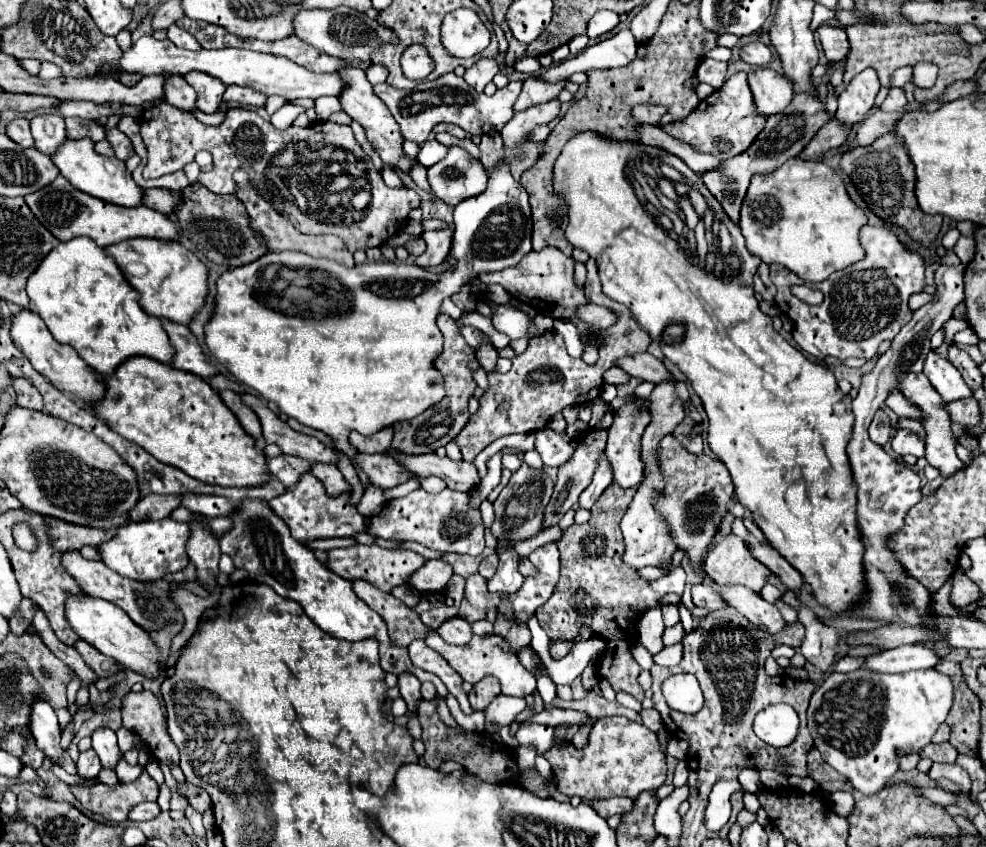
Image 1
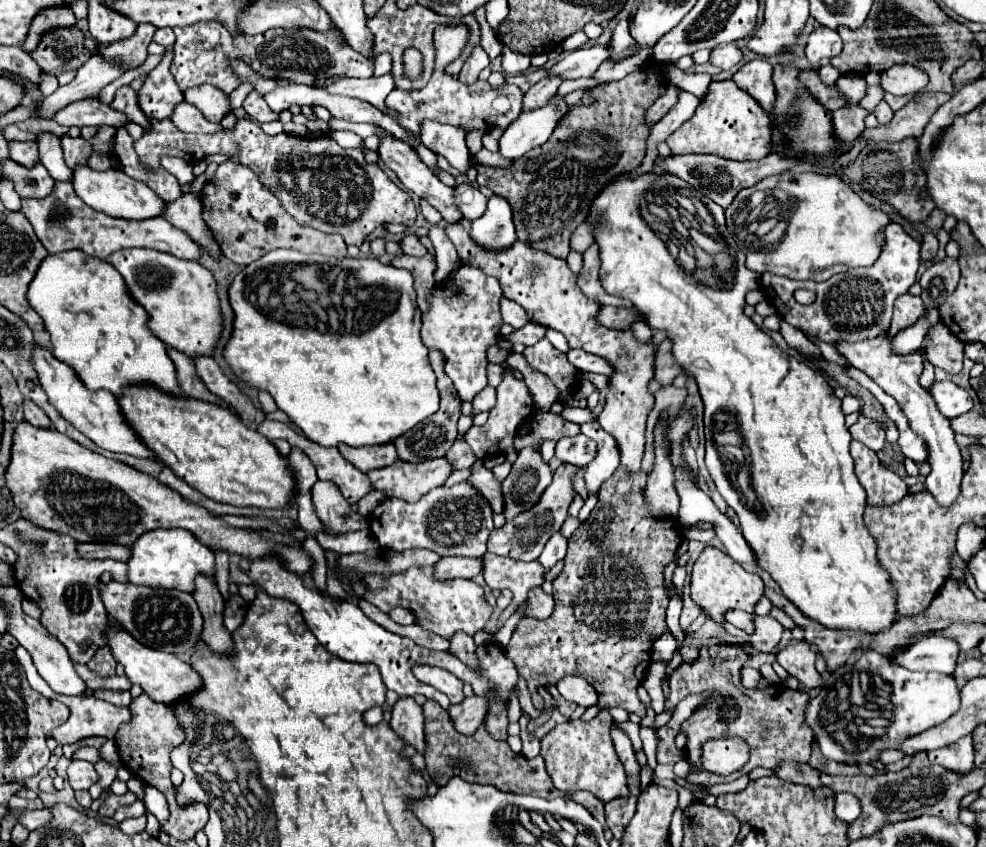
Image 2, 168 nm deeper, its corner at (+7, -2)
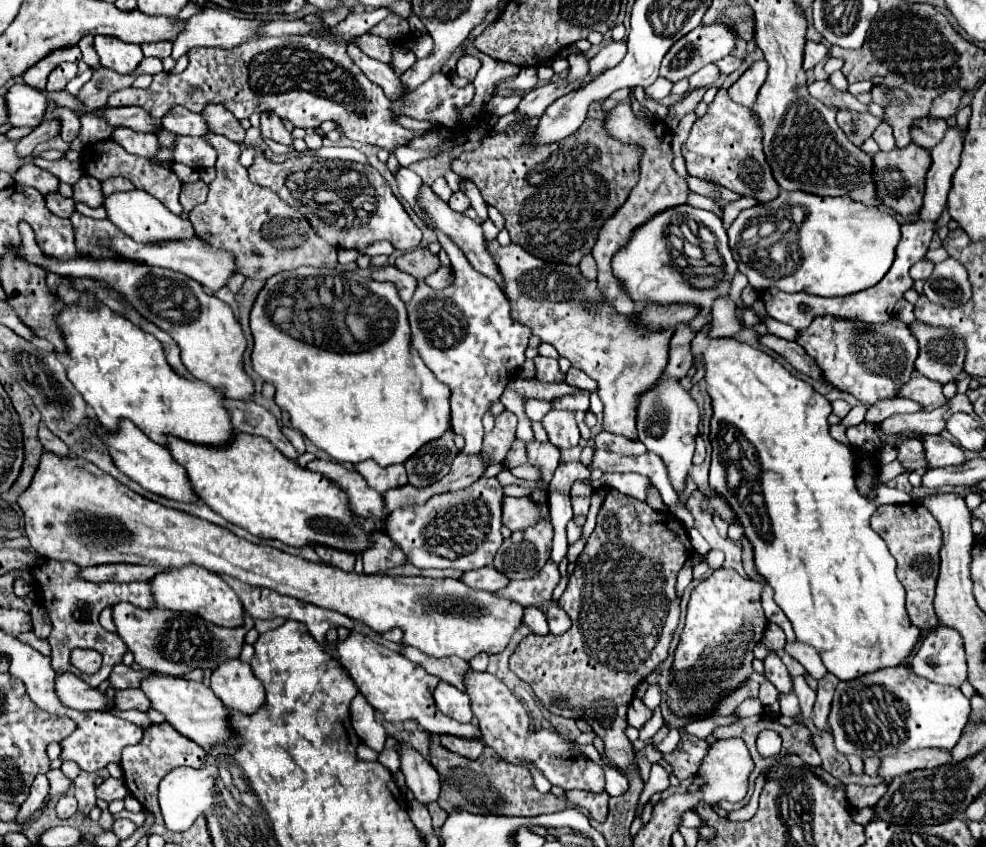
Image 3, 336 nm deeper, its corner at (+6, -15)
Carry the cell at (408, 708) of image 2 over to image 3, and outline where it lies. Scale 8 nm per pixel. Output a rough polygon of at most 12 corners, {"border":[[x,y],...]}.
{"border":[[399,745],[401,771],[415,799],[439,797],[439,775],[415,749]]}

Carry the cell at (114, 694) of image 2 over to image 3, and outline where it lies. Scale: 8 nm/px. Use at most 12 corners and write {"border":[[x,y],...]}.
{"border":[[115,711],[113,715],[127,719],[141,729],[151,725],[143,711]]}

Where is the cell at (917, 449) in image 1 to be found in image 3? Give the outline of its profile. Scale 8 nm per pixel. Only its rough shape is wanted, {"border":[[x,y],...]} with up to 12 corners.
{"border":[[927,435],[931,467],[961,465],[963,449],[939,435]]}

